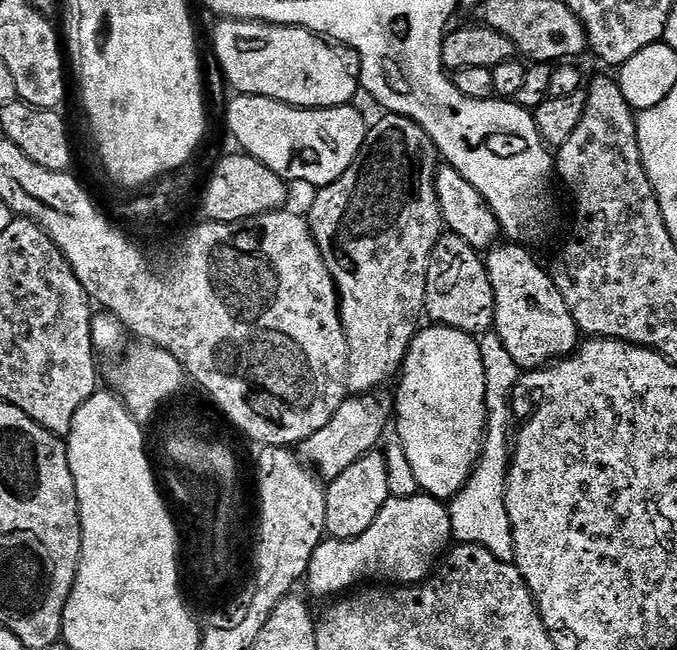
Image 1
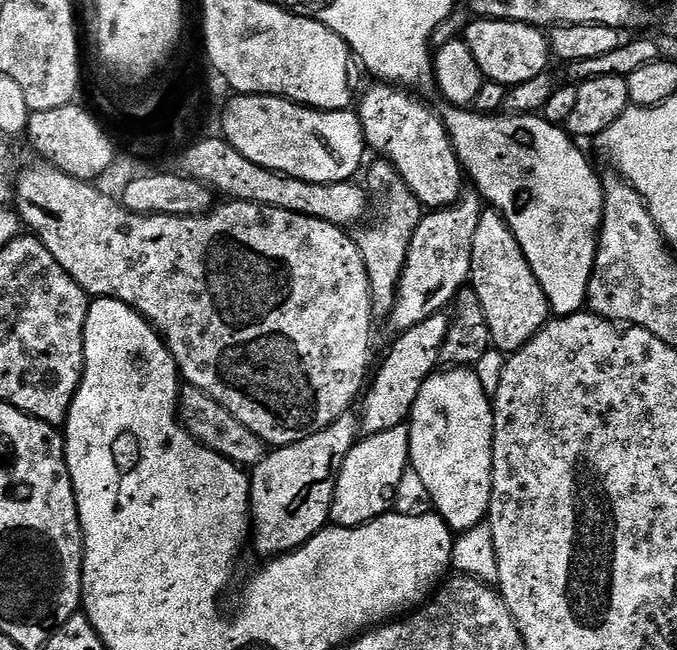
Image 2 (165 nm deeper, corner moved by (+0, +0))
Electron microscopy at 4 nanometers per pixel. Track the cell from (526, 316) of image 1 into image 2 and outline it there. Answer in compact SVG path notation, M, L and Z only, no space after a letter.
M495 210L485 211L478 222L478 230L474 230L470 288L475 292L478 302L482 306L482 314L486 318L486 326L492 339L491 347L497 352L505 354L517 352L519 348L526 346L526 342L533 340L550 319L548 299L538 278L534 278L534 270L530 270L530 266L526 262L526 254L522 254L522 246L518 246L510 226Z

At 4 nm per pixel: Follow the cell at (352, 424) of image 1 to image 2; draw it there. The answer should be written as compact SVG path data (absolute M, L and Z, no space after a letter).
M447 311L435 312L430 318L426 318L426 322L418 322L418 326L410 326L410 330L395 337L396 341L393 342L388 357L381 362L377 372L375 369L358 404L358 428L364 436L382 434L382 430L404 424L411 416L414 398L418 398L422 382L426 382L426 378L437 371L440 364L440 347L446 342L449 323Z

